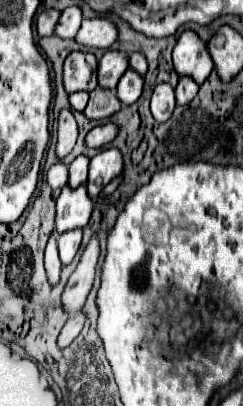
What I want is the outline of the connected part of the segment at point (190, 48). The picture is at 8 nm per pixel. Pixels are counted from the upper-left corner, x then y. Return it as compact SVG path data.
M185 30L173 48L173 64L181 76L191 76L197 84L203 84L213 70L211 54L207 54L207 42L193 30Z

